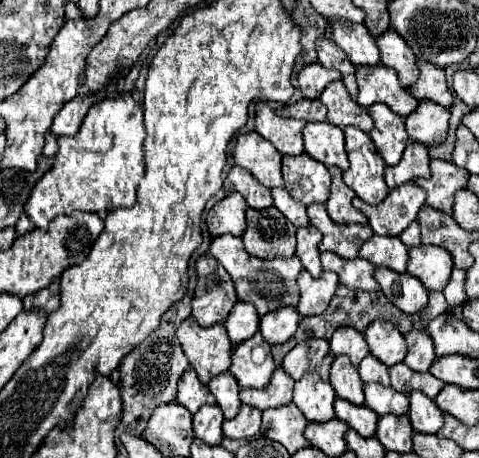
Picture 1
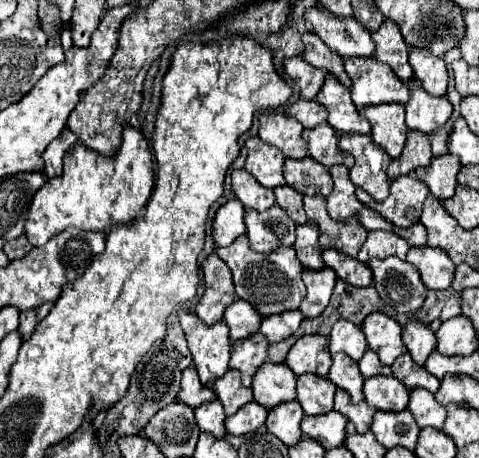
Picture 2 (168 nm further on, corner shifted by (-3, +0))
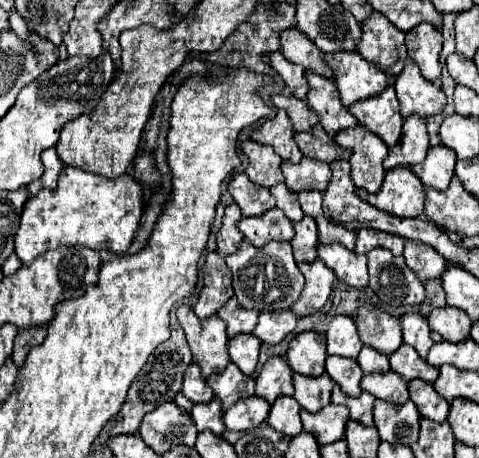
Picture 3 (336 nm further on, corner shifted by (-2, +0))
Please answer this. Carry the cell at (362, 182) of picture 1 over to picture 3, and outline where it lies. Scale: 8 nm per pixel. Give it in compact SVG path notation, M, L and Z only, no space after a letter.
M361 124L337 132L335 142L339 146L347 146L353 150L349 162L351 162L351 178L355 186L365 188L369 194L377 194L385 176L383 170L383 160L387 156L385 142L377 134L371 134Z

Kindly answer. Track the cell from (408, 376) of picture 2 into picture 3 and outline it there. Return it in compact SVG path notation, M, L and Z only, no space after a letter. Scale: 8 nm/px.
M401 344L399 350L395 350L391 356L391 370L401 374L407 382L413 378L421 378L425 382L435 382L439 370L433 368L431 364L427 364L411 346Z

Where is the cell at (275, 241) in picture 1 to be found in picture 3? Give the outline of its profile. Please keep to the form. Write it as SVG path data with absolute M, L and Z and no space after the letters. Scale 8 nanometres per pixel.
M271 208L261 216L241 218L239 230L257 248L265 246L271 240L291 240L293 238L293 222L289 222L289 218L279 208Z

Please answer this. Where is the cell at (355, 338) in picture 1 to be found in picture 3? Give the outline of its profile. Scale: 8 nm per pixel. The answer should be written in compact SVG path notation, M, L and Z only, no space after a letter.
M337 316L327 330L327 354L345 358L357 358L363 342L357 334L357 326L349 316Z

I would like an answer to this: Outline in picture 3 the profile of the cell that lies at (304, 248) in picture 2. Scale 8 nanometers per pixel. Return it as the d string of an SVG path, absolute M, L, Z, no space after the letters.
M303 216L295 226L295 238L291 240L295 262L315 262L317 260L317 226L311 216Z

